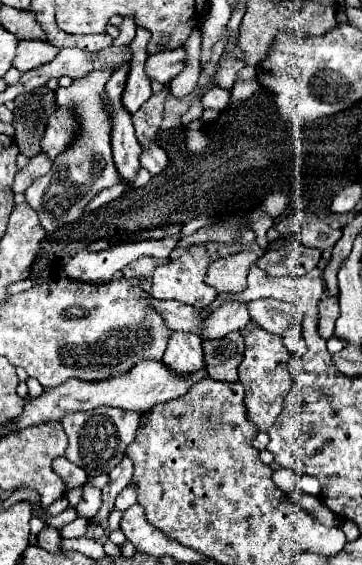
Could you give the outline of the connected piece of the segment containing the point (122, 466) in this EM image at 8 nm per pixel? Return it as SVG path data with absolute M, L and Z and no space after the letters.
M125 454L123 460L111 470L109 476L111 476L111 480L109 480L109 484L103 488L103 506L101 506L99 514L93 518L95 522L101 522L101 524L109 518L117 494L119 494L119 492L131 482L131 478L133 478L133 462L131 462L131 458Z

